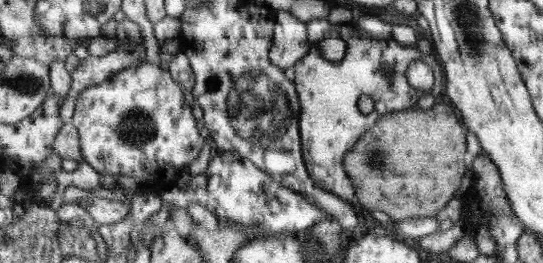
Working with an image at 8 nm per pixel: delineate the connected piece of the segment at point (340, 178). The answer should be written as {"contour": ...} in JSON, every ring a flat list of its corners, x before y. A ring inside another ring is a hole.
{"contour":[[314,19,307,23,310,38,310,51,307,55,296,63,292,76,299,92,300,97,300,131,304,141,304,160,307,165,307,171,316,184,325,191,338,195,341,199,348,200,357,196,355,185,351,181,343,162,347,154,364,137,362,133,372,127,380,118,392,112,399,112,406,109,415,109,418,105,418,99,421,96,430,93,428,91,418,91,413,88,408,81,408,66,416,60,428,60,417,47,402,46,394,39,377,40,355,23,332,24,329,19],[326,38,342,38,346,41,346,59,344,61,328,61,322,57,318,51,318,43],[386,69,390,69,390,74,384,74],[362,95,369,95,374,101,374,108,370,113,364,115,360,111,360,99]]}

